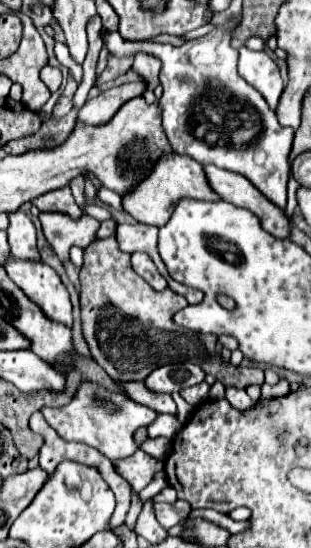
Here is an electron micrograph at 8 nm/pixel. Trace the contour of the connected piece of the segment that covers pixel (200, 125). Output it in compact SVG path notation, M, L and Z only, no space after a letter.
M231 18L225 24L217 24L203 38L189 40L181 46L127 42L119 32L109 32L105 34L105 44L115 56L147 52L161 58L163 68L159 80L163 86L163 126L177 154L191 156L199 164L215 164L245 176L267 200L285 210L289 180L287 158L291 152L293 130L283 128L265 98L239 76L239 52L231 46L235 28L237 22Z

